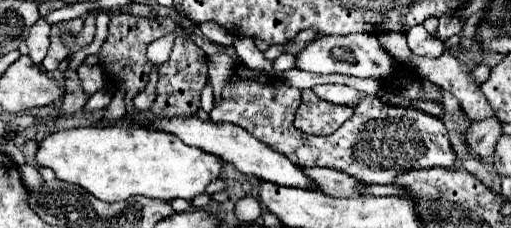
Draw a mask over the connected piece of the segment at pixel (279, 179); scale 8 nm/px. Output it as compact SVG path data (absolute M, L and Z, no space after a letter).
M194 115L194 117L186 117L186 121L158 121L158 125L154 125L154 129L176 133L176 137L180 137L186 145L192 145L192 147L198 147L198 149L206 149L208 153L216 153L224 161L232 163L238 171L242 171L246 175L254 175L256 179L272 181L272 183L284 185L284 187L298 187L298 189L320 191L318 185L308 175L304 175L304 171L298 165L294 165L284 153L280 153L280 151L272 149L270 145L262 143L260 139L256 139L246 129L240 129L238 125L216 123L216 121L202 121L202 119L198 119Z

